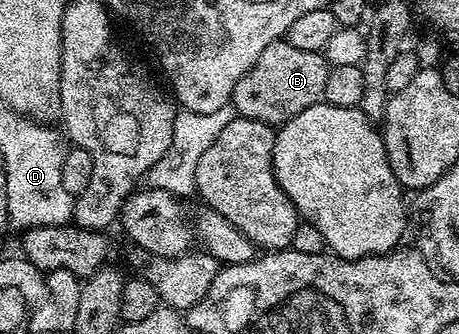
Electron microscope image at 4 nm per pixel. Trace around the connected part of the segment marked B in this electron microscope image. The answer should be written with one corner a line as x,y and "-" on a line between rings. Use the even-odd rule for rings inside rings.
286,40
274,42
257,56
257,64
237,80
230,105
234,106
238,117
278,128
297,116
297,112
305,112
305,108
323,101
328,69
329,63
322,53
304,52
302,48
293,48

